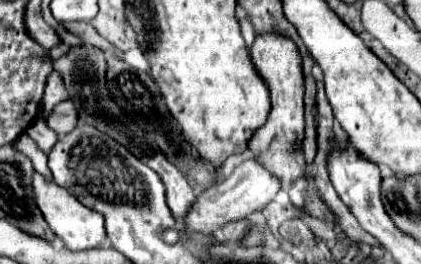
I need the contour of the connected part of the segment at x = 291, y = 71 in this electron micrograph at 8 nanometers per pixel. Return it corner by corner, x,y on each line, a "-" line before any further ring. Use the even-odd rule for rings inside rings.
274,33
258,35
252,49
250,59
256,73
264,79
268,93
270,93
270,113
266,123
254,131
250,137
248,149
254,151
256,159
266,167
282,185
282,189
290,195
292,205
304,209
306,201
306,187
308,187
308,173
306,165
298,163
298,155
302,153
302,139
304,139
304,77
302,77
302,61
296,45

